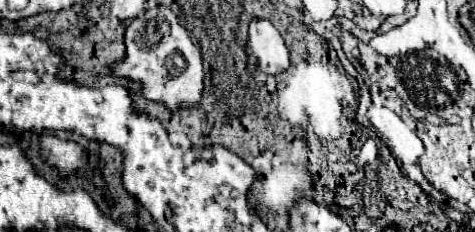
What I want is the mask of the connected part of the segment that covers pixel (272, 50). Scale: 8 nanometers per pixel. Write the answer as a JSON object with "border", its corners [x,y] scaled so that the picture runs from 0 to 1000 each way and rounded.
{"border":[[[533,82],[524,108],[524,185],[545,263],[545,297],[566,323],[596,315],[608,289],[608,211],[592,142],[562,82]]]}

